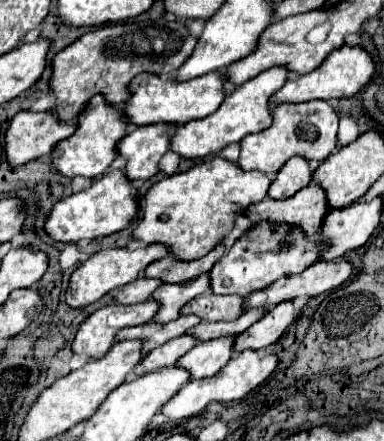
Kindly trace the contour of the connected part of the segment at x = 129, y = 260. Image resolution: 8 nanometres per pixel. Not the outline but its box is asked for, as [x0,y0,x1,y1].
[65,243,171,307]

